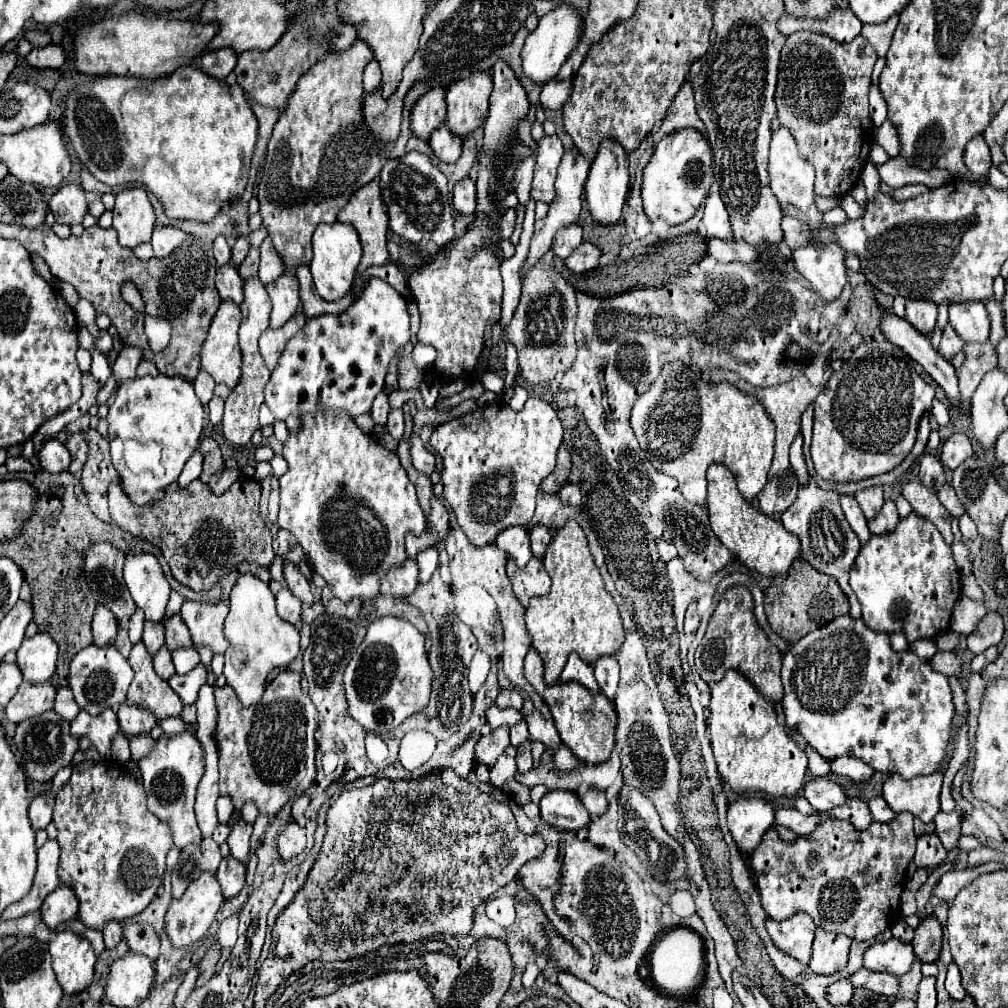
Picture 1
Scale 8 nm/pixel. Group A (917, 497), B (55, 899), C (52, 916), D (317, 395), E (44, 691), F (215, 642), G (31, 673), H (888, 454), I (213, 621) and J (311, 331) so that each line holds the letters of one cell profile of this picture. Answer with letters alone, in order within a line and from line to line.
A
B C
D J
E
F I
G
H

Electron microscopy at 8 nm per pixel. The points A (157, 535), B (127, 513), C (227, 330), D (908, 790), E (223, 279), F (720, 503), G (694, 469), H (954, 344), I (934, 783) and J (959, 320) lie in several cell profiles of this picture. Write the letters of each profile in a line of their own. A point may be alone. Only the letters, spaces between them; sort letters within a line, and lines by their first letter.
A B
C
D I
E
F
G
H
J

